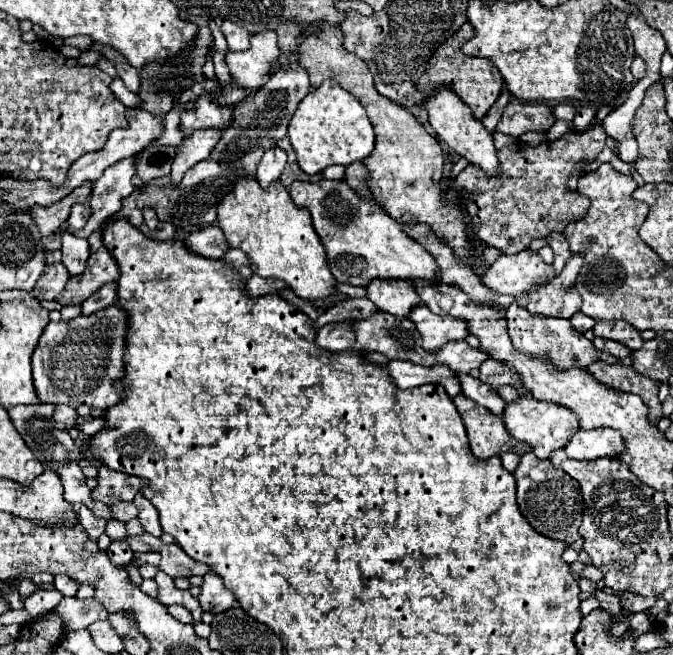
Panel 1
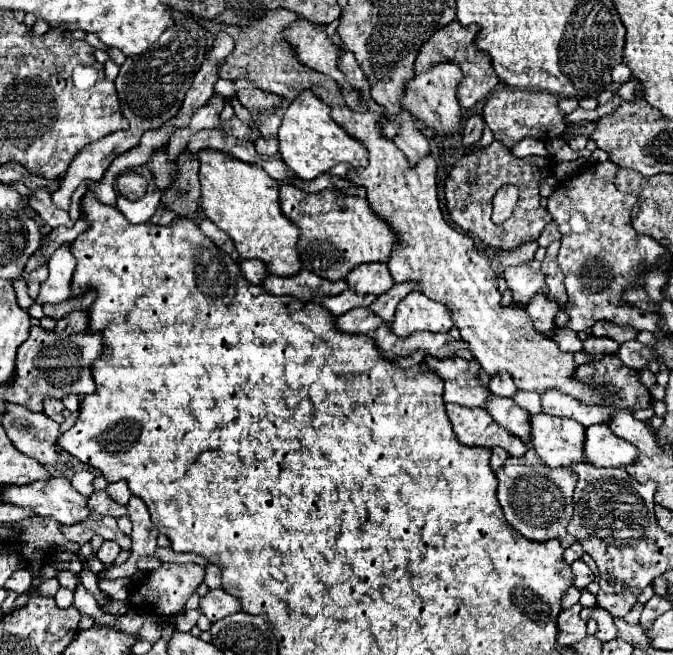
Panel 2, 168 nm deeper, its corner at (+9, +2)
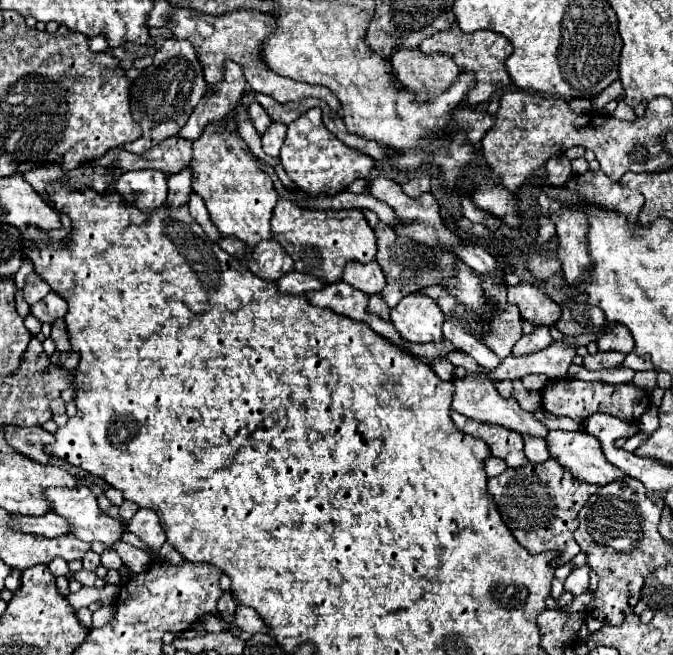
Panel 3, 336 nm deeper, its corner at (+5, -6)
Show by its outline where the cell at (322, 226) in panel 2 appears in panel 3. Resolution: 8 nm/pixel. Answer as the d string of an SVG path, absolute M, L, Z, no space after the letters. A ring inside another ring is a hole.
M279 198L273 210L271 228L273 240L277 240L295 260L297 272L305 272L327 282L339 282L347 262L371 262L377 254L375 234L361 210L327 210L327 214L309 212L297 208L285 198Z

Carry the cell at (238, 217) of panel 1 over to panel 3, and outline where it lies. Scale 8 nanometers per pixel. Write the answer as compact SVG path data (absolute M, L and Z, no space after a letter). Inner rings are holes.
M235 110L225 120L207 124L201 138L193 140L193 192L197 192L209 210L213 224L223 236L235 236L253 250L261 240L271 238L271 214L279 200L269 174L257 164L249 146L237 132Z

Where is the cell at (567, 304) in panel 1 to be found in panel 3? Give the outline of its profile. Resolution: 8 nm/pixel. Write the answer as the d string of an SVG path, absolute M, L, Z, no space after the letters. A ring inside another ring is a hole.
M537 326L533 334L525 334L515 346L513 346L513 356L525 356L525 354L533 354L539 352L541 348L547 348L551 344L551 334L547 326Z

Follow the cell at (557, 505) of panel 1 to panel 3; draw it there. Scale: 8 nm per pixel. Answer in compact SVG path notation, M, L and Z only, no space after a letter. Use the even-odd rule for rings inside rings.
M551 458L543 464L507 468L503 474L487 480L487 490L493 496L505 526L523 548L529 552L555 550L559 552L561 562L569 562L575 554L579 554L581 548L573 538L573 532L579 526L577 516L589 496L597 492L597 484L577 480L567 468L561 468L561 464Z

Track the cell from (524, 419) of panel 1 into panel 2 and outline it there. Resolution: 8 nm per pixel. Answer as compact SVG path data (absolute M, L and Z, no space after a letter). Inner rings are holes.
M539 412L529 416L529 424L529 444L535 448L543 464L557 468L571 466L573 462L583 462L585 426L581 426L577 420Z

